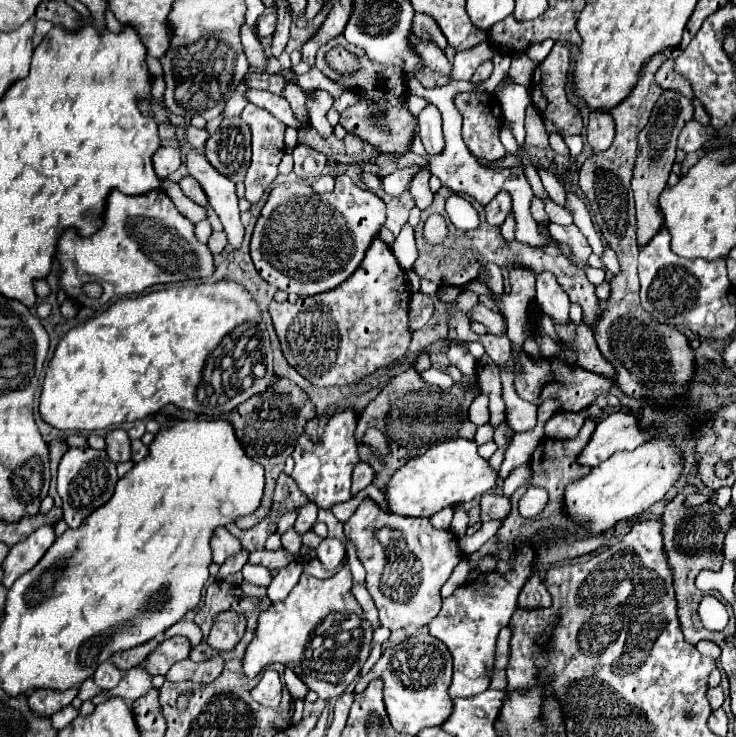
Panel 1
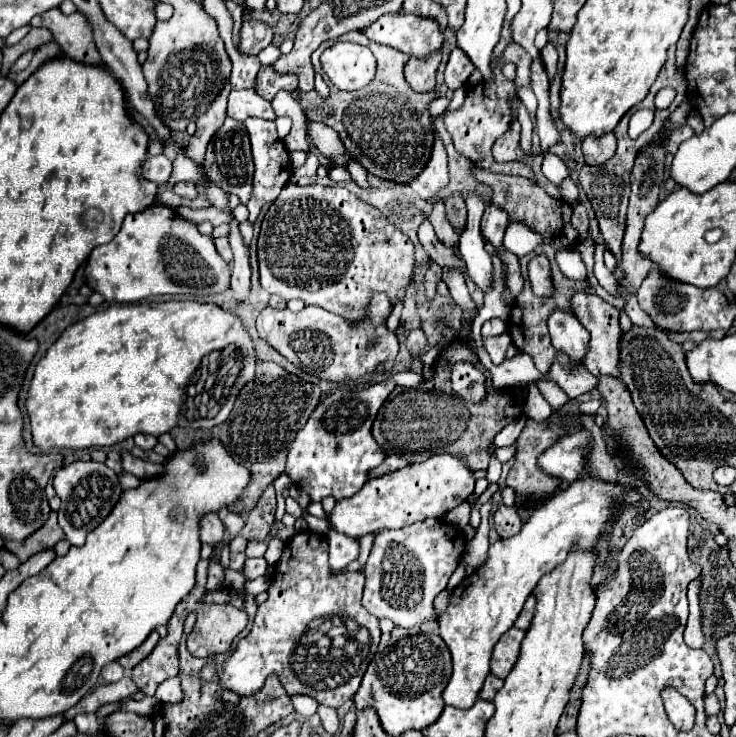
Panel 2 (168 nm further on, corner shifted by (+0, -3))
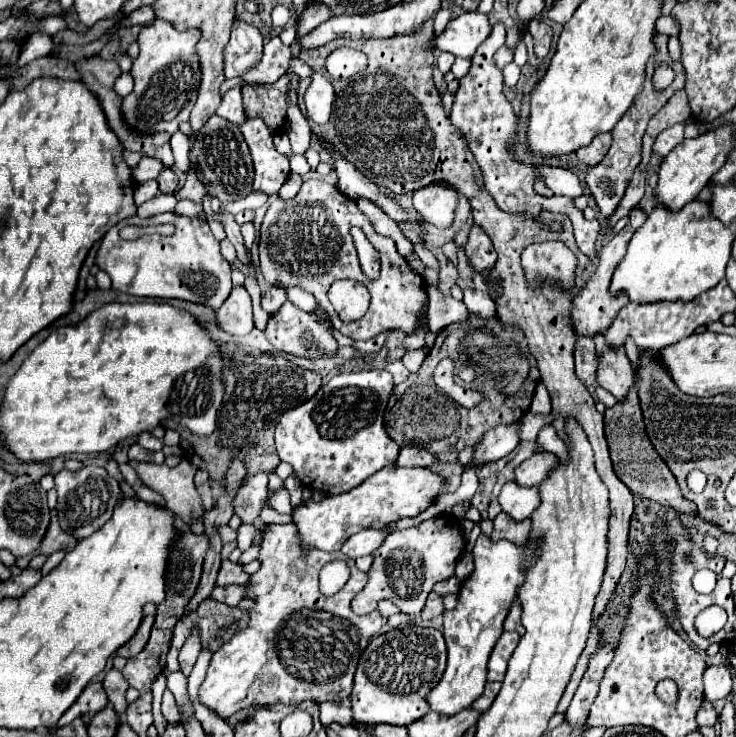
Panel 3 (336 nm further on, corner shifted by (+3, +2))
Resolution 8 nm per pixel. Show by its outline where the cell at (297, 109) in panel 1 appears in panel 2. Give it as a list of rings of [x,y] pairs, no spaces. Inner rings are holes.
[[[311,119],[305,121],[307,135],[311,137],[311,143],[327,157],[331,157],[337,165],[347,165],[347,151],[339,139],[339,135],[325,123],[315,123]]]

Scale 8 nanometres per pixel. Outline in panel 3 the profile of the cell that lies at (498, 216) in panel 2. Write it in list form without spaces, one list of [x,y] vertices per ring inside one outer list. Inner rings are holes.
[[[472,226],[464,248],[466,248],[468,264],[476,274],[482,274],[482,272],[494,268],[494,262],[496,262],[494,246],[492,246],[488,234],[482,234],[482,230],[478,230],[478,226]]]

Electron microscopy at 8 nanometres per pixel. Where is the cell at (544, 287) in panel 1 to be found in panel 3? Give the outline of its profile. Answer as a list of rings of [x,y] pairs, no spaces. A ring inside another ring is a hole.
[[[576,338],[574,348],[576,358],[576,376],[590,388],[596,384],[596,368],[598,368],[598,356],[594,350],[594,342],[590,338]]]

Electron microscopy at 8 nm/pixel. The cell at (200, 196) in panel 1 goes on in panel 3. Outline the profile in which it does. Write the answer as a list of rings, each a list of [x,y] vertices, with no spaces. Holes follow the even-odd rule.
[[[164,168],[164,170],[158,174],[156,182],[158,182],[160,192],[164,192],[164,194],[172,194],[174,188],[178,186],[178,178],[176,178],[176,174],[174,174],[170,168]]]

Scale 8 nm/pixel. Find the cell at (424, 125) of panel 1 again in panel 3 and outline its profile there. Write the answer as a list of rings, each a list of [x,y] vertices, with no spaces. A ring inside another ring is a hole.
[[[426,186],[414,192],[416,212],[426,222],[438,228],[452,226],[456,204],[458,204],[458,194],[450,190],[450,186]]]

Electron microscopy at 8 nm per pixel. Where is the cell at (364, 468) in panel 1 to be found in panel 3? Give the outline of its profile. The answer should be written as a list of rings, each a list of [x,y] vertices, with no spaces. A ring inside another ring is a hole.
[[[406,446],[402,448],[400,456],[398,456],[398,466],[422,466],[422,468],[428,468],[436,462],[434,456],[428,456],[428,450],[422,450],[422,448],[416,448],[416,446]]]

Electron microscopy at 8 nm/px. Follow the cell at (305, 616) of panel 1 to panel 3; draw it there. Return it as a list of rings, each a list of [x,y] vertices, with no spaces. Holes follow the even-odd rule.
[[[270,524],[262,528],[264,538],[260,554],[256,558],[260,562],[260,570],[248,578],[246,582],[248,588],[244,592],[248,600],[254,600],[254,606],[248,608],[250,622],[244,630],[236,630],[234,636],[212,654],[206,678],[198,692],[198,700],[222,720],[228,720],[238,710],[250,708],[252,704],[254,706],[268,706],[276,702],[300,704],[302,700],[340,702],[348,698],[352,692],[354,670],[362,650],[366,648],[368,638],[388,622],[378,610],[366,616],[356,616],[352,612],[350,608],[352,598],[368,582],[368,574],[360,572],[352,558],[346,558],[346,554],[342,552],[322,552],[322,550],[308,550],[302,554],[302,548],[298,548],[296,532],[298,530],[294,530],[294,524]],[[332,558],[346,560],[352,574],[346,586],[338,594],[324,596],[318,590],[318,572]]]

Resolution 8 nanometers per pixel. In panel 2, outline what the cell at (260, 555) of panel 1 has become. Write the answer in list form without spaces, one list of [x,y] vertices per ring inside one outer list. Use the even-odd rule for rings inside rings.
[[[261,557],[261,559],[247,559],[247,563],[245,563],[245,577],[247,579],[255,579],[255,577],[261,577],[261,575],[265,575],[265,571],[267,571],[267,561]]]

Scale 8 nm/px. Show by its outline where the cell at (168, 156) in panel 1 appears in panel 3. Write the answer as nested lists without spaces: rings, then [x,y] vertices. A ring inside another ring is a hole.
[[[142,156],[140,162],[138,162],[138,166],[132,168],[132,178],[134,178],[138,184],[142,184],[142,182],[146,182],[146,180],[154,180],[154,178],[160,174],[162,168],[164,168],[164,166],[162,166],[160,160]]]

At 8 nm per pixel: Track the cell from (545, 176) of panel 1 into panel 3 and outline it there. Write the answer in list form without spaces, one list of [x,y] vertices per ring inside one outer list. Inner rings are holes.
[[[510,62],[508,66],[504,66],[502,74],[504,74],[504,82],[512,88],[512,86],[516,86],[516,82],[518,82],[518,78],[520,78],[520,68],[518,68],[514,62]]]

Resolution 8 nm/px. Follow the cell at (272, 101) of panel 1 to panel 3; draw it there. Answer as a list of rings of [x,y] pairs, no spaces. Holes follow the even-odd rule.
[[[234,86],[232,90],[228,90],[222,98],[222,104],[216,108],[216,114],[232,124],[242,124],[246,120],[244,112],[242,112],[242,94],[240,94],[240,86]]]

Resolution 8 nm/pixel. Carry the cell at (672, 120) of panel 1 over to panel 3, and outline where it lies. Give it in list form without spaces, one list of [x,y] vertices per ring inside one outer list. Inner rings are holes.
[[[634,208],[630,212],[630,222],[622,228],[622,232],[618,232],[602,250],[598,256],[598,264],[596,264],[596,272],[592,274],[592,278],[586,282],[586,286],[572,298],[572,310],[570,310],[570,322],[574,326],[576,336],[590,336],[594,338],[594,334],[600,334],[602,330],[608,330],[608,326],[612,324],[612,320],[616,318],[616,314],[620,312],[620,308],[624,308],[628,304],[626,296],[618,296],[614,298],[608,290],[610,280],[612,280],[612,272],[616,270],[616,266],[622,262],[624,254],[626,254],[626,246],[632,238],[632,234],[644,224],[646,214],[640,208]]]

